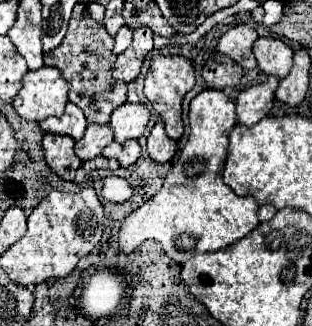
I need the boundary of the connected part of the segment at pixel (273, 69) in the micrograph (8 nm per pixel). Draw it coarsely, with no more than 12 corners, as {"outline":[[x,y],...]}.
{"outline":[[259,37],[253,53],[265,75],[283,79],[293,49],[275,37]]}

